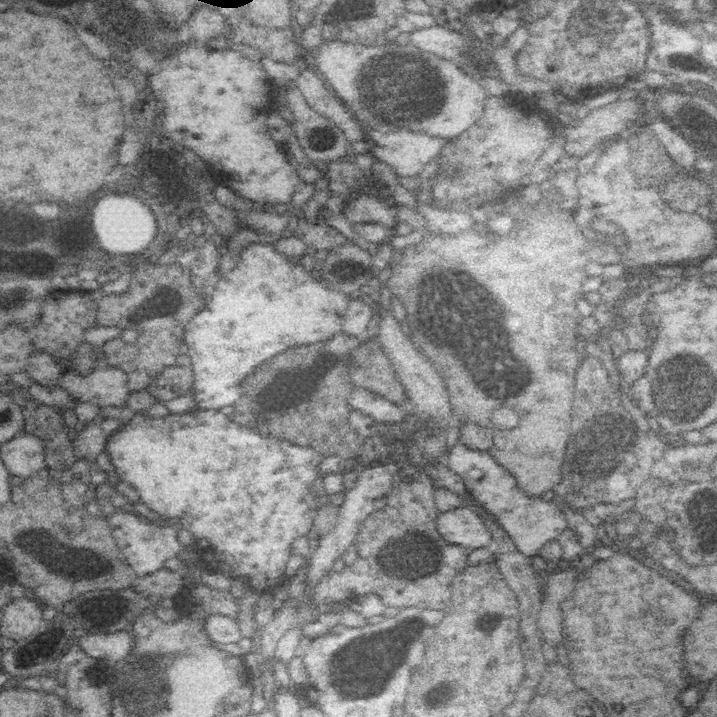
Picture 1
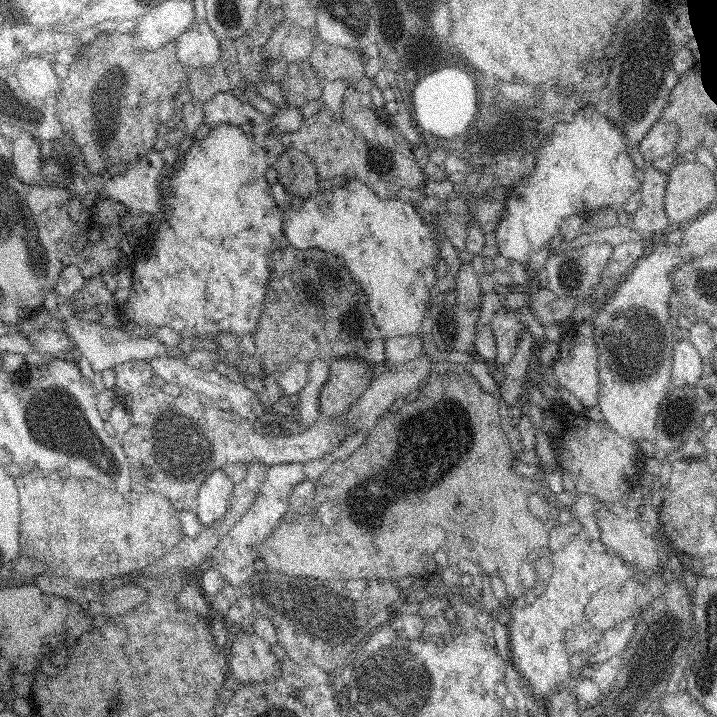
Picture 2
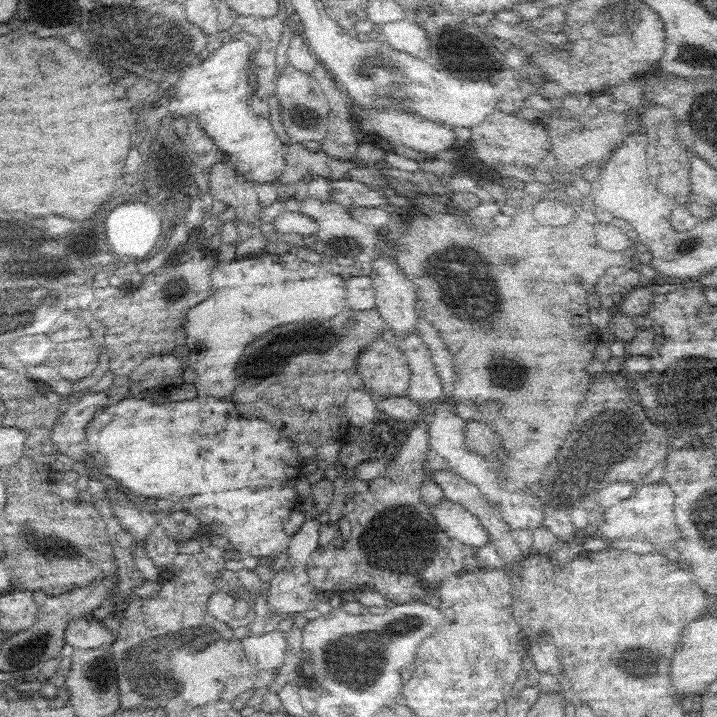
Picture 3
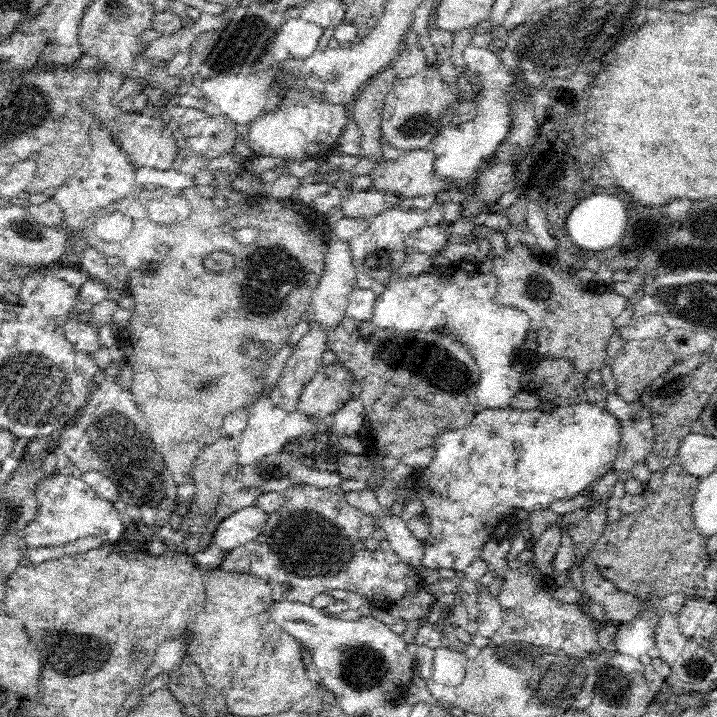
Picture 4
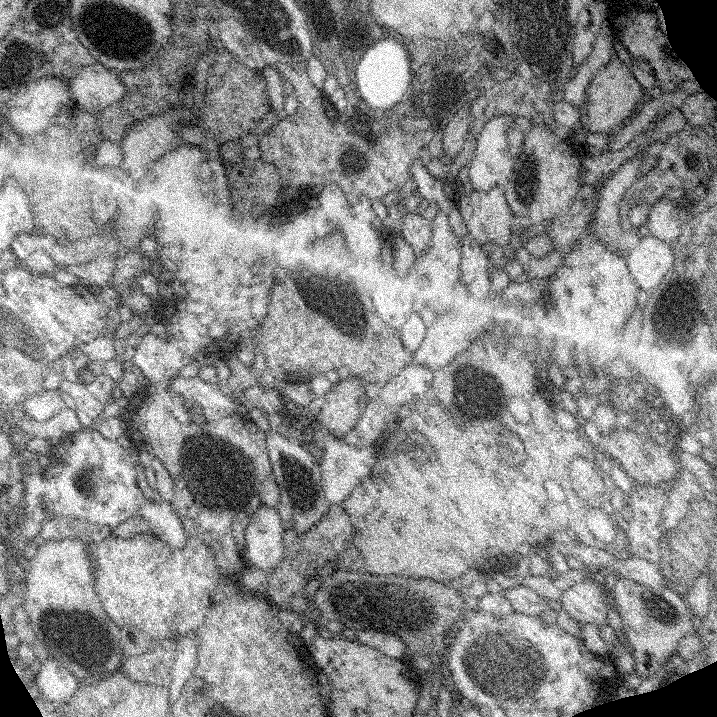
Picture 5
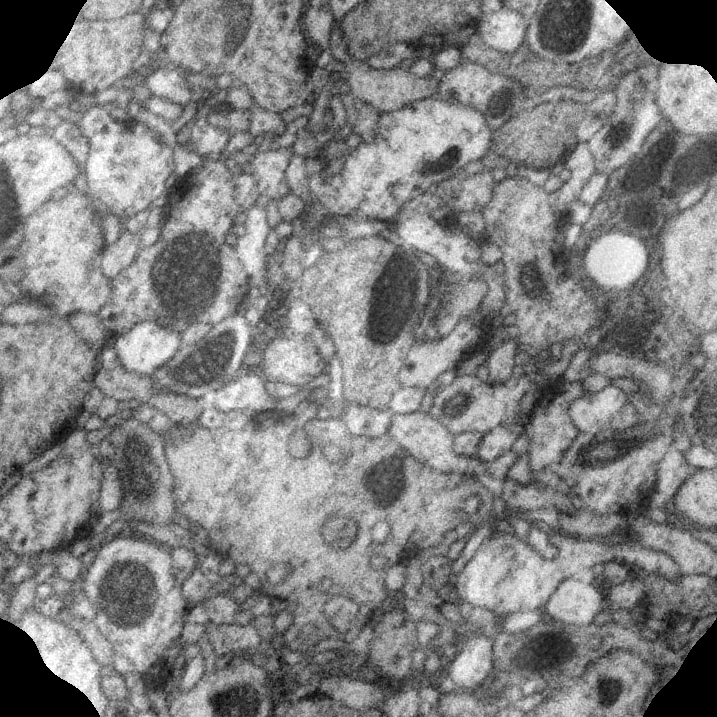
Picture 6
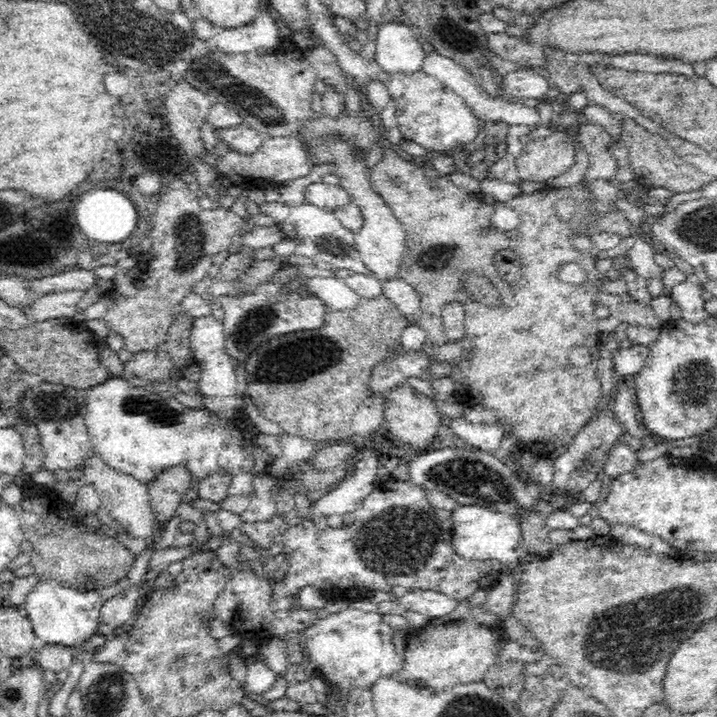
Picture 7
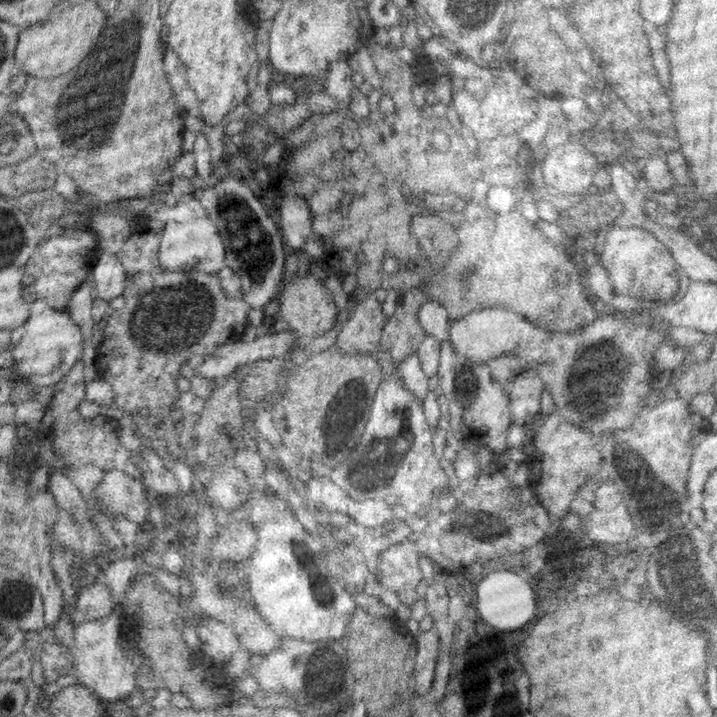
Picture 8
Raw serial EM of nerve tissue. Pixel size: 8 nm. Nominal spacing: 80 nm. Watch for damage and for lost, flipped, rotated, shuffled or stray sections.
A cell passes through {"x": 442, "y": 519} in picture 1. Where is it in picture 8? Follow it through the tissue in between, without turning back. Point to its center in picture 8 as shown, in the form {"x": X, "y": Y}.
{"x": 191, "y": 243}

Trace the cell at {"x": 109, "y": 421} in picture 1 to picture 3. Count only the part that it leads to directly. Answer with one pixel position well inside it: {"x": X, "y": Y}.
{"x": 68, "y": 432}

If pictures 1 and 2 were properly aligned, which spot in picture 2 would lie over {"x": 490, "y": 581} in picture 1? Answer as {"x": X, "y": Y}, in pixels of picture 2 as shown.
{"x": 166, "y": 531}

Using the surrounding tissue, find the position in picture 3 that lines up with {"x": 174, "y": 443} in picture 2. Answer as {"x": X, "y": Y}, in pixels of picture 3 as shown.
{"x": 396, "y": 550}

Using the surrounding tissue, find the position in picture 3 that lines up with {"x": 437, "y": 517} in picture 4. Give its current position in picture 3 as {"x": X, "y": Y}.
{"x": 275, "y": 504}

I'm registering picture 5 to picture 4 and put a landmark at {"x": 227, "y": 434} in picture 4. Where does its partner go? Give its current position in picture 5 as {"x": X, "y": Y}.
{"x": 353, "y": 505}

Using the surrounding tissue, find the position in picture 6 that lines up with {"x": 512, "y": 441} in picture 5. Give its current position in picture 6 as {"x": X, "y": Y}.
{"x": 351, "y": 529}

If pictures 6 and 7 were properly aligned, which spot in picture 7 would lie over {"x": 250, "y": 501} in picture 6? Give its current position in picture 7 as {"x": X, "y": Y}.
{"x": 543, "y": 351}

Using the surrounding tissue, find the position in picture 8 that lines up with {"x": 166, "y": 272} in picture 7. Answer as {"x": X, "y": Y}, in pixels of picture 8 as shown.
{"x": 442, "y": 547}

